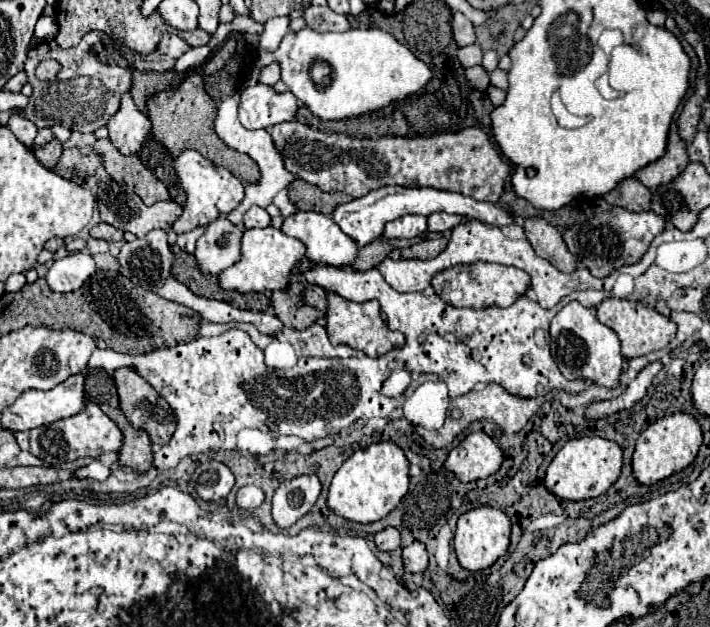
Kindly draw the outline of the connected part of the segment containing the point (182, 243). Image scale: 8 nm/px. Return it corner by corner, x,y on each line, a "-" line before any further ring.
197,228
197,230
193,230
193,232
179,234
179,238
177,238
177,246
179,246
181,250
193,254
193,252
195,252
195,242
197,242
197,238
199,238
203,232
205,232
205,228

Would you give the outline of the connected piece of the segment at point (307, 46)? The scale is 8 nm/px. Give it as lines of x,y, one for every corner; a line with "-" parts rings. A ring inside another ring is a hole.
303,28
301,32
289,32
277,52
259,52
255,64
267,66
271,62
281,64
281,80
289,86
289,90
321,120
347,120
357,118
367,112
381,110
397,100
405,100
409,96
415,96
429,80
431,80
431,68
423,64
405,44
397,42
389,32
379,28
349,28
345,32
315,32
311,28
-
325,64
327,74
317,84
313,80
313,66

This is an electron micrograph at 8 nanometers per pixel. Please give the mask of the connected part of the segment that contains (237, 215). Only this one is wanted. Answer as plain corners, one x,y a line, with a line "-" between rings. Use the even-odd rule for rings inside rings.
237,94
231,96
231,98
227,98
227,100
223,100
223,102
219,102
219,110
217,110
217,118
215,118
215,132
217,132
217,136
219,136
227,146
231,146
231,148
237,150
237,152
249,154
249,156
259,164
259,168
261,168
261,178
259,178
257,182
245,186
245,198
243,198
241,206
227,214
227,218
229,218
233,224
243,226
243,214
245,214
251,206
267,208
267,206
273,202
273,196
275,196
279,190
287,188
287,186
295,180
295,176
285,170
285,162
281,160
281,154
277,152
275,144
273,144
273,138
269,136
267,130
247,130
247,128
243,128
243,124
241,124
239,118
237,118
237,104
239,104
239,102
237,102

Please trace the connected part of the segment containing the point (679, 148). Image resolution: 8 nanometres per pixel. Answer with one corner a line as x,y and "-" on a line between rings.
671,126
669,132
669,144
667,144
667,152
663,158
659,158
657,162
645,166
643,170
639,170
635,174
637,180
641,180
647,188
657,188
661,184
669,184
673,182
689,164
689,156
687,156
687,144
679,138
677,134
677,126

